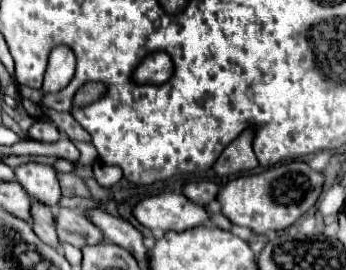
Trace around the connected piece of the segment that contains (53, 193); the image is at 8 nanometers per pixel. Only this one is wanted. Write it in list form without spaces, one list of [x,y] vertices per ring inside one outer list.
[[[60,158],[53,165],[40,165],[40,163],[26,163],[16,167],[16,181],[28,191],[30,197],[44,205],[56,205],[60,201],[60,185],[58,185],[58,172],[74,170],[74,163]]]

